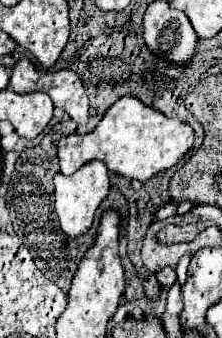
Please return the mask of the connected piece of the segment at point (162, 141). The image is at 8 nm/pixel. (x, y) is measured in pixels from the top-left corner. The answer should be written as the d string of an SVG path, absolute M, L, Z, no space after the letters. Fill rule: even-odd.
M120 97L112 109L108 109L98 127L88 135L66 135L58 141L60 171L72 175L84 163L100 159L106 167L118 175L146 181L152 175L172 167L194 145L194 131L180 119L168 119L164 113L144 105L136 97Z

